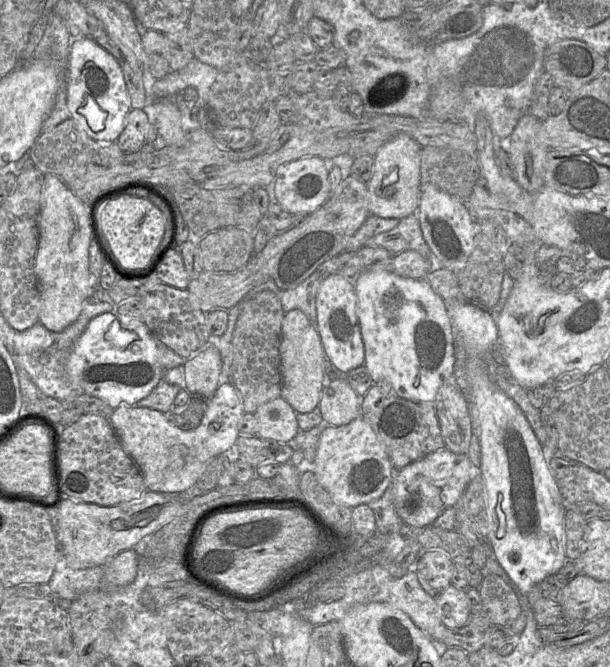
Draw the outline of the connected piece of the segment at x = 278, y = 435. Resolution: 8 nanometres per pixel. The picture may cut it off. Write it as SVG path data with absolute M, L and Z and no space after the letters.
M281 396L262 404L254 413L258 422L258 437L292 444L300 431L297 413Z

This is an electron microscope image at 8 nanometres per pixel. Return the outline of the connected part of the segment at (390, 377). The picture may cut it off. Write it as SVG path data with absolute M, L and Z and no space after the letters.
M391 270L361 272L354 280L358 322L365 350L364 366L374 383L386 380L405 399L434 403L438 389L454 381L456 341L449 306L424 279L402 277Z

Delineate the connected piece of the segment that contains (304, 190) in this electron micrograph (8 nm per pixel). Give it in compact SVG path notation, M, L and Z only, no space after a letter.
M309 156L281 165L273 181L277 203L287 212L294 214L312 214L317 211L330 196L329 171L325 160L319 156Z

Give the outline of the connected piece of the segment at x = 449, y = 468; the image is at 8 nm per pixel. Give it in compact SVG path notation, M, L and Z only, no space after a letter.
M444 447L394 471L392 497L397 515L413 527L432 525L448 507L454 507L469 482L479 473L467 454Z

